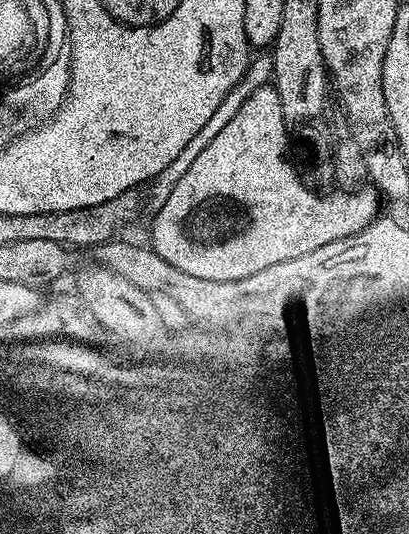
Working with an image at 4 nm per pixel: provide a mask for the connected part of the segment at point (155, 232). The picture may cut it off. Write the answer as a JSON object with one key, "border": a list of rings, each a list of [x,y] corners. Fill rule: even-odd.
{"border":[[[260,84],[253,95],[241,103],[237,115],[233,115],[229,124],[210,141],[209,147],[193,159],[189,171],[177,179],[177,187],[169,191],[169,199],[154,210],[150,248],[161,255],[161,259],[177,267],[180,274],[188,273],[199,281],[222,283],[256,275],[265,267],[286,266],[287,261],[295,261],[306,253],[318,254],[331,247],[334,241],[342,242],[349,235],[368,228],[380,212],[378,192],[336,191],[332,197],[318,197],[307,189],[299,189],[284,197],[275,194],[275,189],[281,188],[283,181],[287,185],[295,181],[294,171],[287,166],[287,133],[289,126],[274,84]]]}

